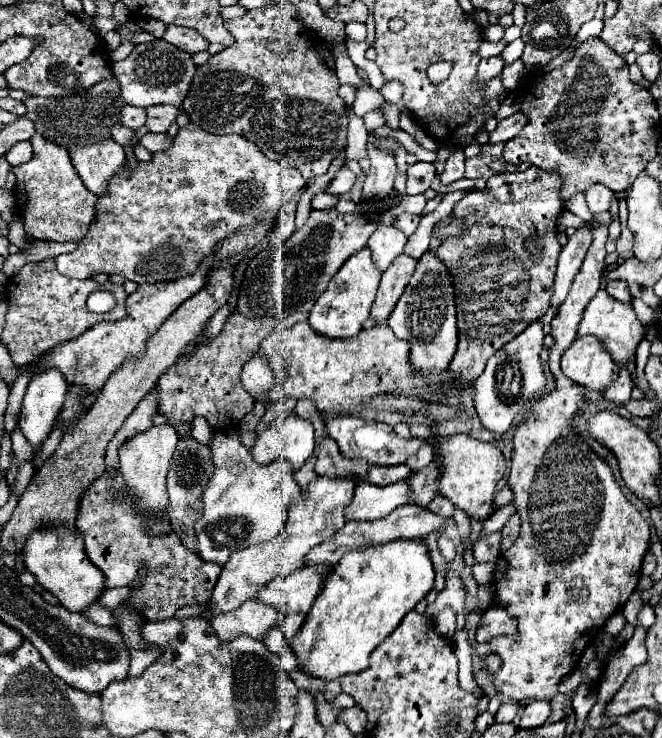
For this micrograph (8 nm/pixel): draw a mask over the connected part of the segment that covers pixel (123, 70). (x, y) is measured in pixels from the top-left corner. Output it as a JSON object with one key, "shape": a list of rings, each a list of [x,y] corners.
{"shape":[[[154,39],[150,43],[136,45],[126,59],[112,63],[112,73],[120,83],[120,97],[126,105],[182,107],[182,101],[190,89],[190,81],[196,73],[196,65],[190,53],[168,45],[164,39]]]}

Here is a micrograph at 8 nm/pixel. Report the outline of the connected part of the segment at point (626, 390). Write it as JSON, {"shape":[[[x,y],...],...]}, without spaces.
{"shape":[[[622,367],[620,377],[616,379],[616,383],[612,383],[612,387],[608,387],[608,391],[600,391],[606,399],[616,401],[616,403],[626,403],[630,399],[630,391],[634,387],[632,381],[632,373],[628,371],[628,367]]]}

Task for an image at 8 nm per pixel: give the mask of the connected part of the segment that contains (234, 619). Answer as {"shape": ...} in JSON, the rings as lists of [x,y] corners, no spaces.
{"shape":[[[246,601],[238,609],[222,615],[210,615],[208,621],[220,641],[232,641],[240,635],[248,635],[254,639],[262,639],[266,631],[278,623],[278,613],[260,603],[260,601]]]}

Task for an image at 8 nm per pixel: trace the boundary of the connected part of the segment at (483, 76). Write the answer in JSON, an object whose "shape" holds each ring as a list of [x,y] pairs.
{"shape":[[[496,55],[496,57],[490,57],[490,59],[482,59],[480,65],[478,65],[478,73],[476,73],[476,79],[474,79],[474,85],[478,91],[482,91],[490,79],[498,77],[500,71],[504,69],[504,61]]]}

